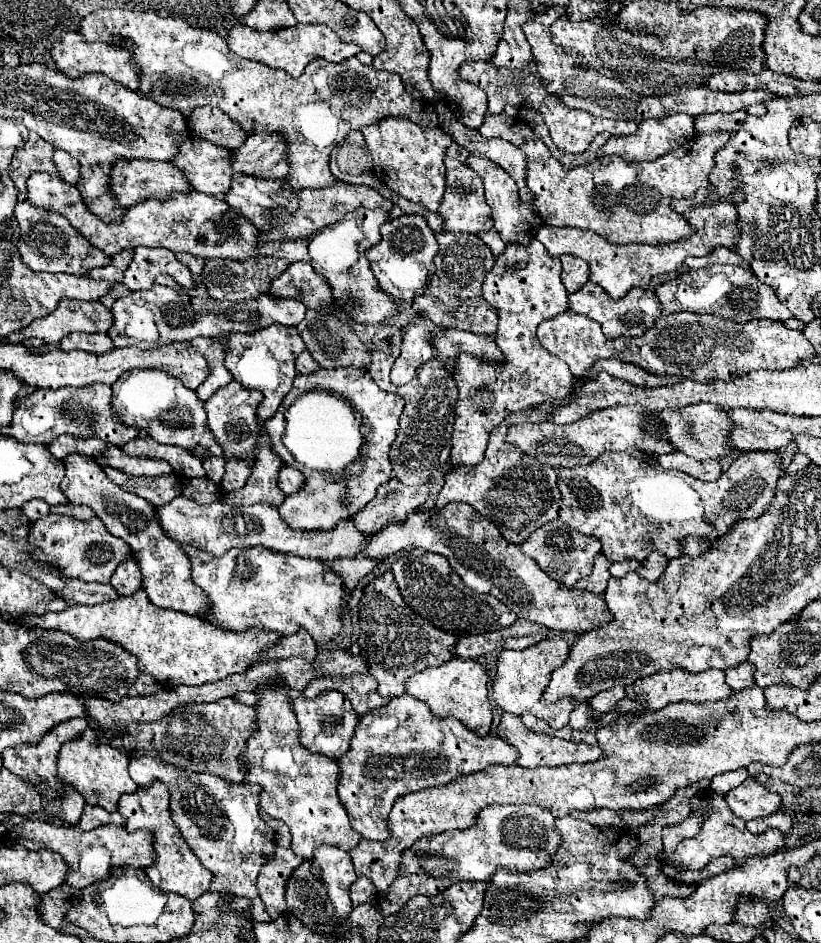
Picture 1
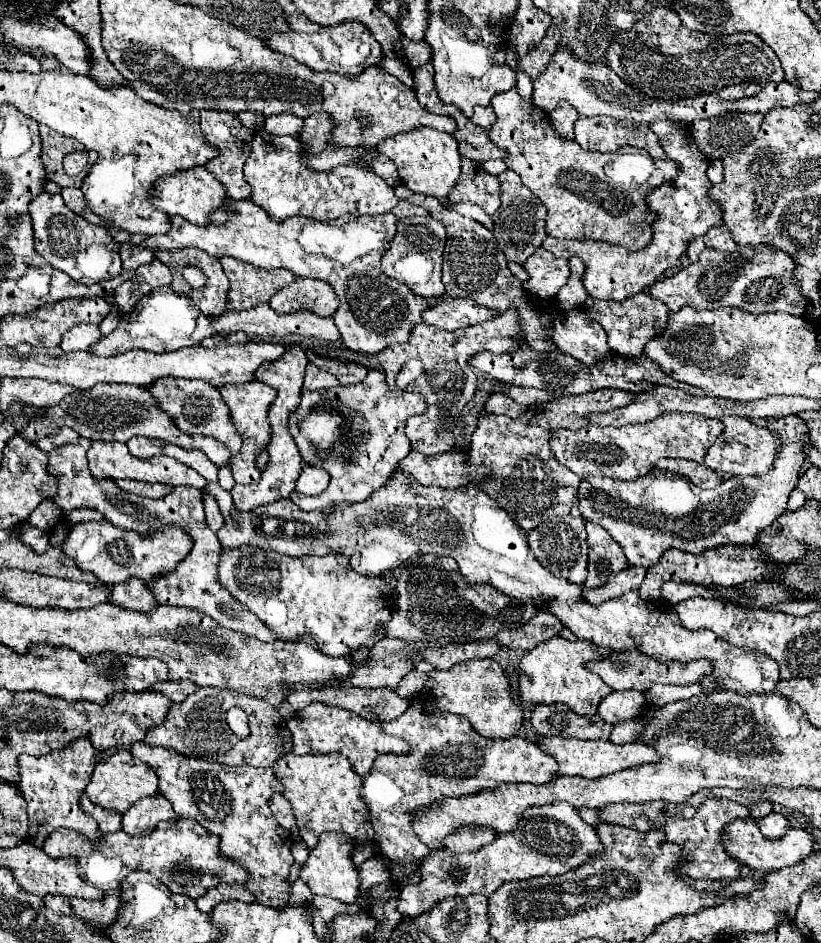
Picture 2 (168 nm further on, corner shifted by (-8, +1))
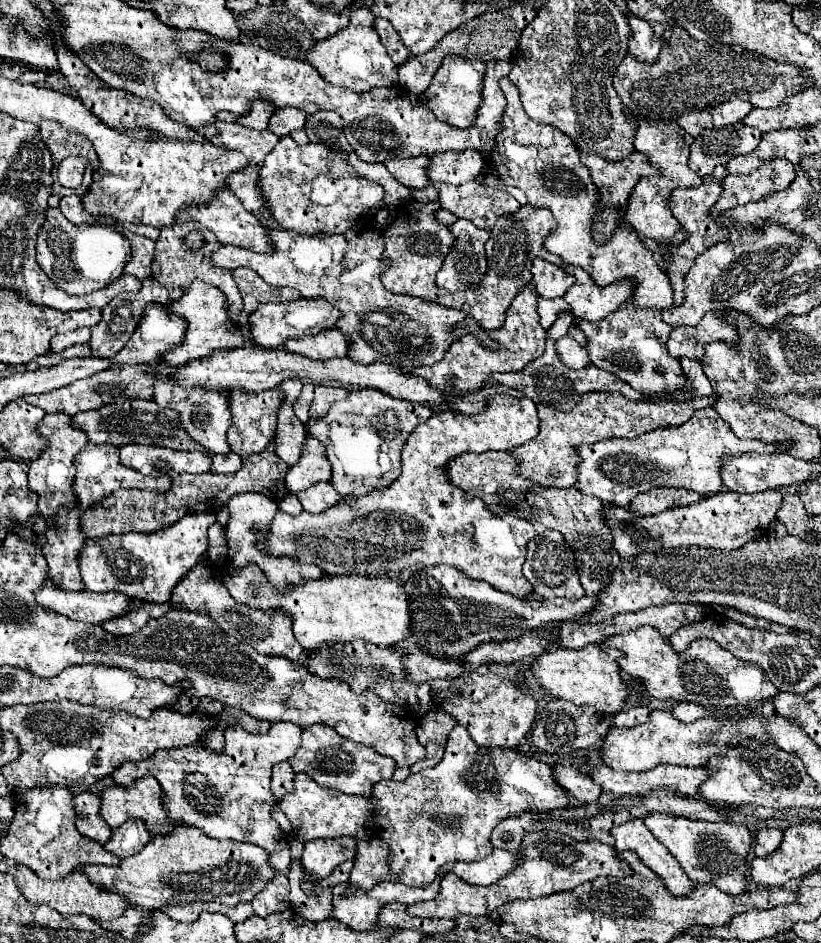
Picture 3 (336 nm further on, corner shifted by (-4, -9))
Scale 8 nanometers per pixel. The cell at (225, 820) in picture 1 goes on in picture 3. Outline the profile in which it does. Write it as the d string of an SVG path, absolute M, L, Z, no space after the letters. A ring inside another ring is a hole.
M232 722L224 730L226 746L222 754L200 746L186 746L166 752L154 752L154 756L140 762L122 762L112 774L116 784L134 784L134 780L152 775L164 790L164 804L168 808L170 820L176 820L186 826L200 828L206 836L214 840L236 840L250 842L262 846L268 852L268 864L274 868L274 878L266 884L266 888L254 896L252 906L254 912L262 918L272 912L282 912L290 908L288 902L288 872L290 872L290 846L272 818L272 808L278 804L272 794L271 770L283 760L294 756L300 744L302 728L290 722L274 722L270 726L270 734L250 734L240 724ZM168 762L168 766L162 766Z

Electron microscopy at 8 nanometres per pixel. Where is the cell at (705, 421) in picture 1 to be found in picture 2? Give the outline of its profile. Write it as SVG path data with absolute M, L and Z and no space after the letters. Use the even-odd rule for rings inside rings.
M724 416L724 432L716 438L714 446L706 454L706 466L716 472L728 472L732 476L762 476L766 474L776 458L776 450L782 444L782 438L770 432L768 428L752 424L748 418Z

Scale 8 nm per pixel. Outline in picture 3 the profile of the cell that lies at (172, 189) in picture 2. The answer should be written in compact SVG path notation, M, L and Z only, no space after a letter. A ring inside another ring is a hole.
M220 188L208 204L200 204L200 206L190 204L190 206L182 208L176 214L174 222L176 224L200 222L200 226L212 230L214 236L218 238L218 242L222 242L222 244L234 244L234 246L248 248L248 250L252 248L254 252L270 252L270 240L266 240L266 230L260 226L260 222L248 210L242 208L238 198L228 188Z

